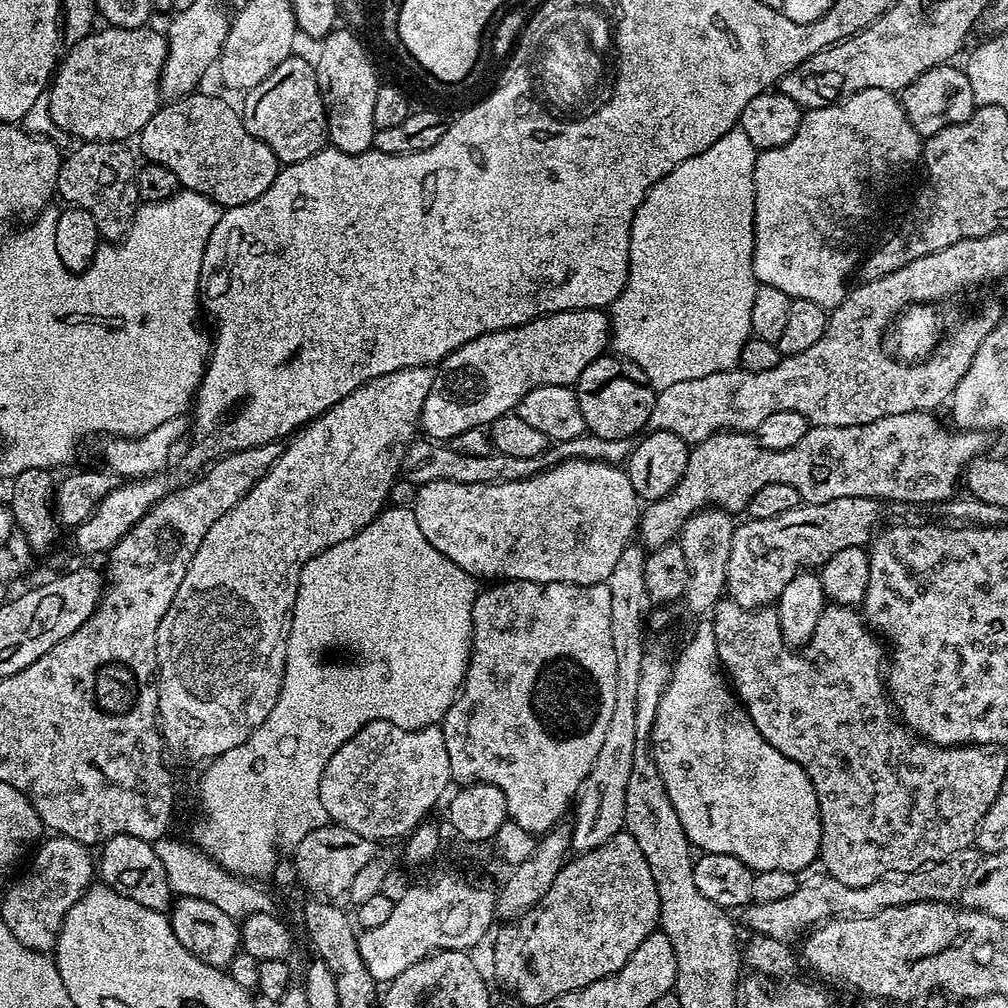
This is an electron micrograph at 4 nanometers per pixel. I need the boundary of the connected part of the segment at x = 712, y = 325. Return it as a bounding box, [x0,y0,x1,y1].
[610,126,758,390]

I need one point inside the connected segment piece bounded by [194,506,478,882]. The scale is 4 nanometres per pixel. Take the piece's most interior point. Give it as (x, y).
(381, 629)

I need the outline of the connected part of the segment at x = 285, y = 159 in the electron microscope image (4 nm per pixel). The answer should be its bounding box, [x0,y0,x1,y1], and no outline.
[242,54,328,165]

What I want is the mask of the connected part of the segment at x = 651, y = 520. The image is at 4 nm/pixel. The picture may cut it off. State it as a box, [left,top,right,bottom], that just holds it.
[638,411,985,550]

